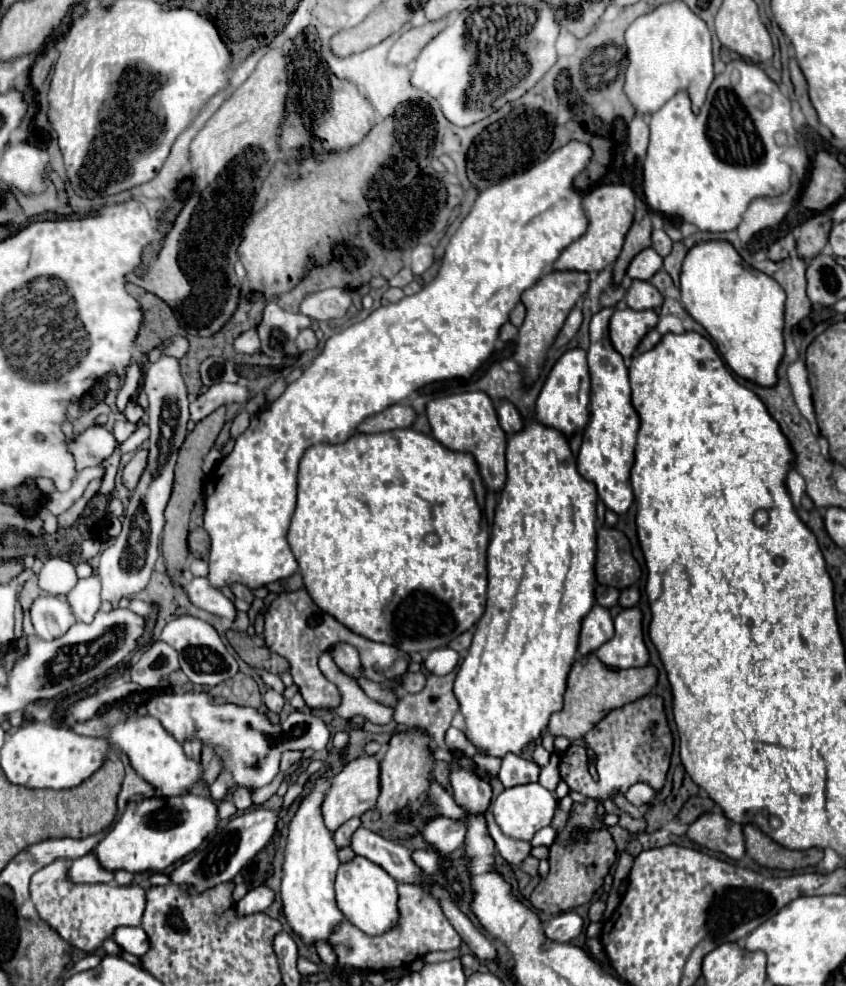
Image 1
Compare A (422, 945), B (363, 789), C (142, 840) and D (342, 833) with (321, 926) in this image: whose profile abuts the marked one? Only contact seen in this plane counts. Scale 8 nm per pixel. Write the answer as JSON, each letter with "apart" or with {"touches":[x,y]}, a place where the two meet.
{"A":{"touches":[336,929]},"B":{"touches":[321,812]},"C":"apart","D":{"touches":[334,842]}}

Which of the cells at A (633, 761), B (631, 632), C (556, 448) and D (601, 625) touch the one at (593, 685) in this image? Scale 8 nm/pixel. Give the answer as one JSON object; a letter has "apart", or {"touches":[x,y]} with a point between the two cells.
{"A":{"touches":[618,707]},"B":{"touches":[617,668]},"C":{"touches":[562,695]},"D":{"touches":[587,654]}}

